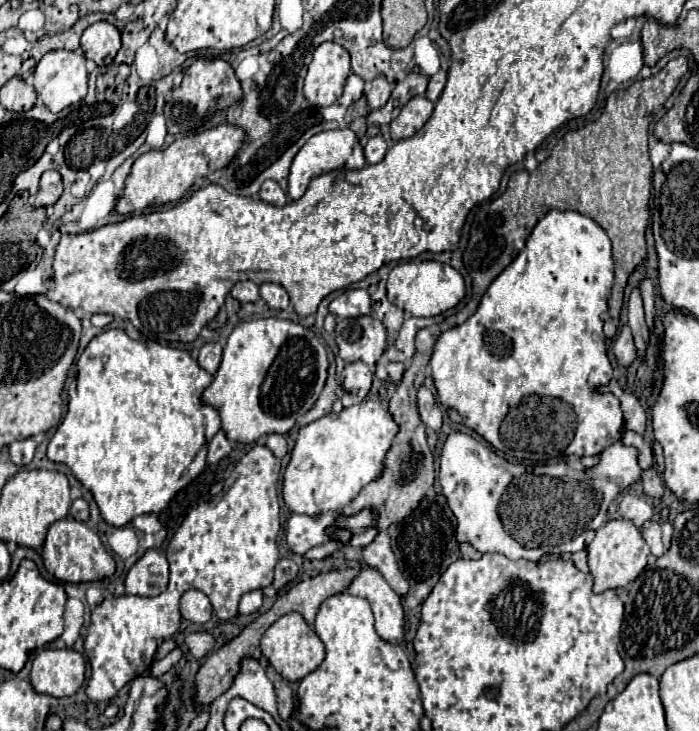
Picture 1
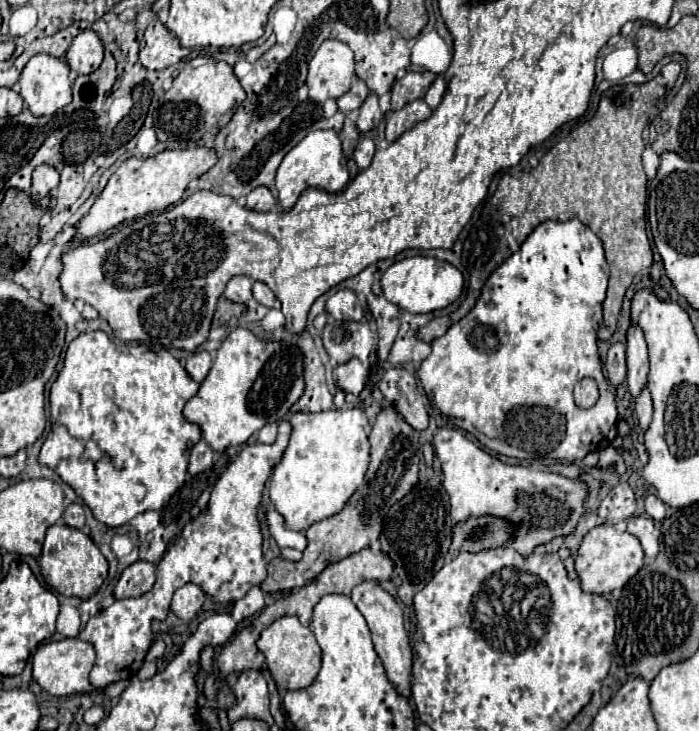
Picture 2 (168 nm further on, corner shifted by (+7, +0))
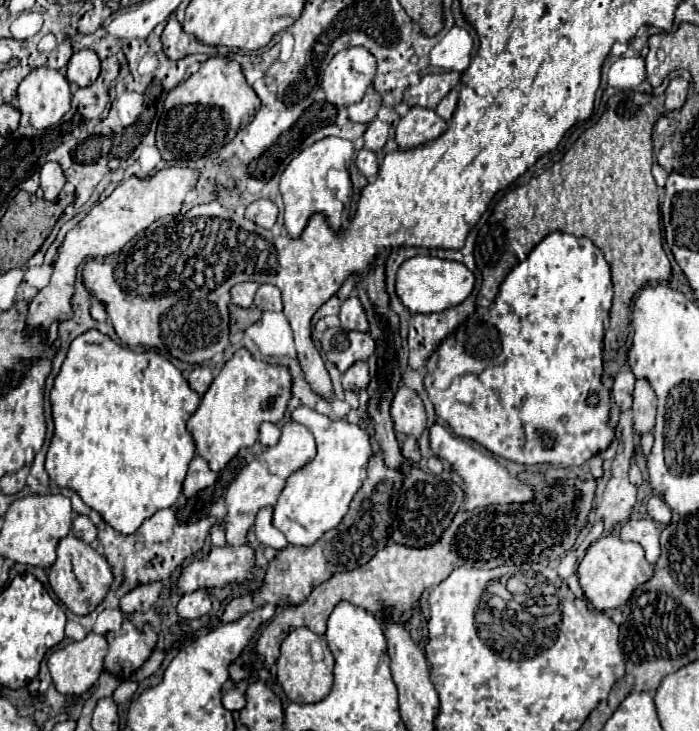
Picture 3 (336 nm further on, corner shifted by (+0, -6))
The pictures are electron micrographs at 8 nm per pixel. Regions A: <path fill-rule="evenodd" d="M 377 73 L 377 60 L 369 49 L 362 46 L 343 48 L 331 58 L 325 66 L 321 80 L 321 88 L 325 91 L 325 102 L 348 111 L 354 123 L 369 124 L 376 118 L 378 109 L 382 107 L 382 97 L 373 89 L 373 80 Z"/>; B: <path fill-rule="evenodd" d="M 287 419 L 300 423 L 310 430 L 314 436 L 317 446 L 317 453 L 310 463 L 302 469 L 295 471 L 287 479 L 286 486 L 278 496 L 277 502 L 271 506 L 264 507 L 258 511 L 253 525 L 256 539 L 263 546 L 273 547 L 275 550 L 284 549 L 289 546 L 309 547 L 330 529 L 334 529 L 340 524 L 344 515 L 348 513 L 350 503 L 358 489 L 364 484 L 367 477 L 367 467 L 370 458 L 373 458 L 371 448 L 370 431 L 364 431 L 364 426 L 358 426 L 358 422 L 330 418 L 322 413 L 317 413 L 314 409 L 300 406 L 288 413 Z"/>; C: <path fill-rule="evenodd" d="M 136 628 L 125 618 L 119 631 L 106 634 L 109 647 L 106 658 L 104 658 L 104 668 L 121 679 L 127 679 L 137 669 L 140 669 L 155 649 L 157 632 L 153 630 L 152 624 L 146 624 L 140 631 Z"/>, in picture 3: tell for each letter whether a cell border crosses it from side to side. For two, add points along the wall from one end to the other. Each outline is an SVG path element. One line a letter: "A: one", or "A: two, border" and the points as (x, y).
A: two, border (372, 86), (365, 91), (357, 102), (350, 104), (347, 108)
B: two, border (272, 505), (271, 522), (282, 533), (289, 545)
C: one

